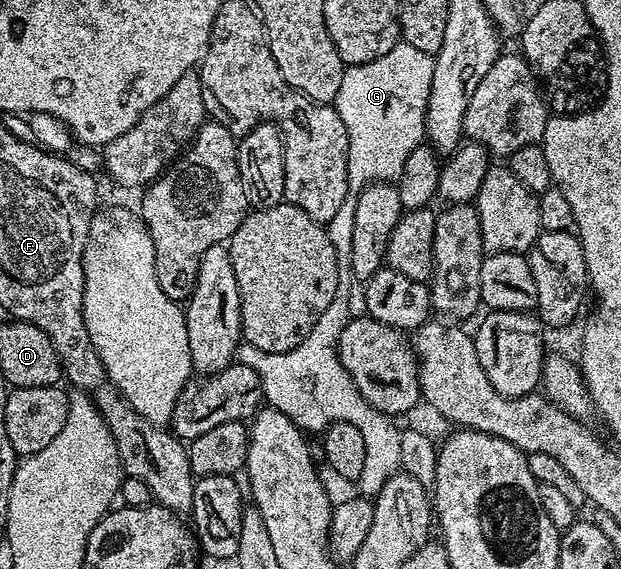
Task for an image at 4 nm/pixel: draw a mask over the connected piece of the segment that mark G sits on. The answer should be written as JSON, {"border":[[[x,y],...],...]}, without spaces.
{"border":[[[399,40],[388,55],[380,55],[380,59],[345,66],[340,91],[332,104],[338,110],[340,119],[344,119],[344,127],[348,127],[348,187],[351,192],[344,203],[340,203],[340,211],[325,222],[326,234],[328,239],[332,239],[338,260],[337,293],[312,331],[292,351],[268,353],[244,343],[236,354],[237,362],[250,367],[261,379],[265,402],[287,415],[299,429],[308,433],[322,433],[336,422],[351,423],[359,428],[364,440],[365,457],[356,488],[361,496],[371,499],[377,497],[384,483],[401,470],[402,432],[399,426],[395,426],[397,424],[393,418],[376,411],[360,395],[359,388],[340,363],[338,355],[340,332],[352,316],[348,295],[354,281],[350,271],[350,252],[356,199],[364,187],[378,181],[393,182],[400,171],[404,171],[404,159],[408,159],[408,155],[423,144],[433,70],[434,57],[404,40]]]}

